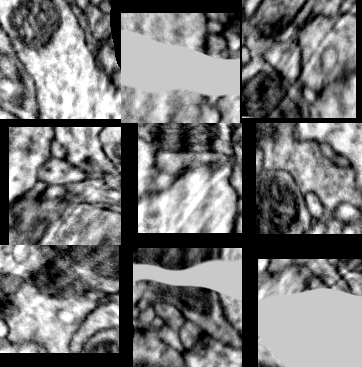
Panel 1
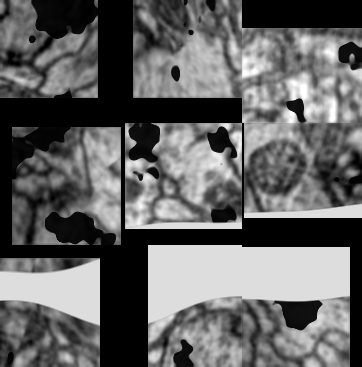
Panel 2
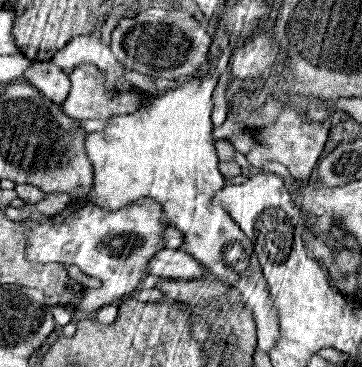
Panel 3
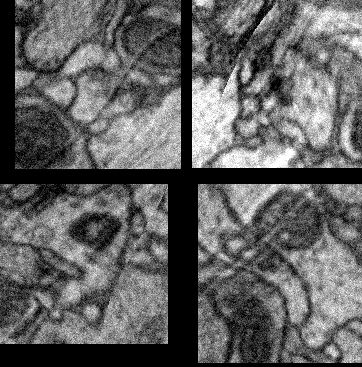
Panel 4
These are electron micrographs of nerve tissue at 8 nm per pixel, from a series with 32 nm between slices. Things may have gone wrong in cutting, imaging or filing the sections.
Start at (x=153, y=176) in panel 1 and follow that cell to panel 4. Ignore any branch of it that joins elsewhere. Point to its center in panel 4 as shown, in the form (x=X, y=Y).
(x=93, y=100)

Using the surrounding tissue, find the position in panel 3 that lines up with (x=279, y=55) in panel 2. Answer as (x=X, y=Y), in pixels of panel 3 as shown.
(x=279, y=67)

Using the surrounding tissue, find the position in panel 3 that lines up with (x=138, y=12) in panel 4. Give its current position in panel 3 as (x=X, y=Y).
(x=136, y=16)

